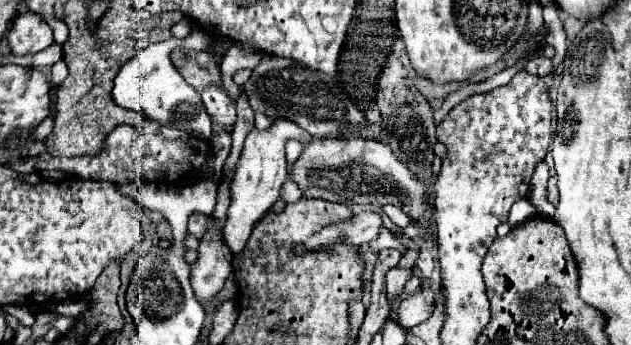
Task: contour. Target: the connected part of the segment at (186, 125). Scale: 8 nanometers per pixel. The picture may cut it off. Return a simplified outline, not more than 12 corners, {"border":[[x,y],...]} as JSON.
{"border":[[214,39],[148,45],[114,79],[116,105],[198,139],[212,121],[196,89],[174,69],[175,49],[208,51]]}

